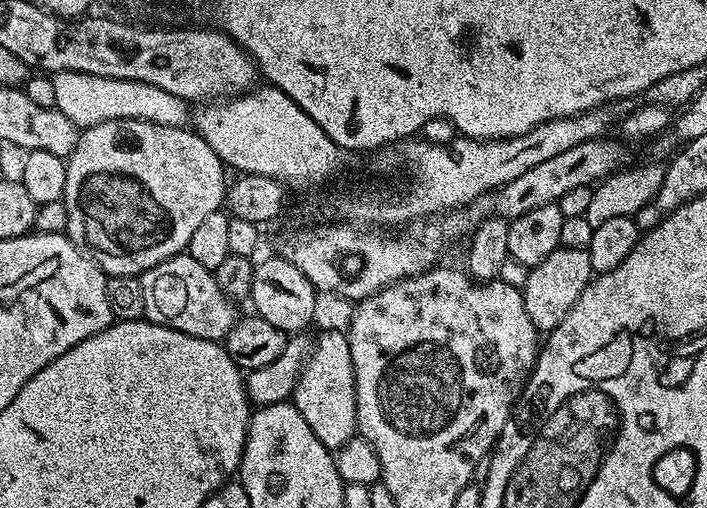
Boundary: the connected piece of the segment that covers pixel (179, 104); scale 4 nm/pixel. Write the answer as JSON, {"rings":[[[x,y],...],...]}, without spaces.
{"rings":[[[58,72],[51,79],[54,82],[54,102],[57,110],[66,114],[66,118],[70,118],[70,122],[74,122],[78,130],[111,120],[145,120],[158,126],[182,128],[190,120],[190,112],[184,109],[187,108],[186,101],[158,86],[117,82],[81,72]]]}

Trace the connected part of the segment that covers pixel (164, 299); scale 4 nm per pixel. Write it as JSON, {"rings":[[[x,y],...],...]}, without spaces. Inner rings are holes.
{"rings":[[[187,252],[159,263],[141,273],[142,300],[145,303],[144,317],[152,324],[190,334],[207,341],[223,341],[238,319],[237,305],[231,297],[218,289],[215,273],[199,265]],[[236,307],[236,308],[235,308]]]}

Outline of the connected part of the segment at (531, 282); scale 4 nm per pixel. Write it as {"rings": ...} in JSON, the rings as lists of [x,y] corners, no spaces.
{"rings":[[[555,248],[550,255],[542,258],[542,262],[529,268],[522,291],[526,302],[526,314],[530,314],[530,322],[534,322],[537,333],[551,334],[555,332],[558,322],[562,322],[562,318],[566,318],[566,314],[570,314],[570,310],[576,307],[577,302],[581,300],[582,290],[586,290],[586,286],[593,279],[594,271],[587,248]]]}

